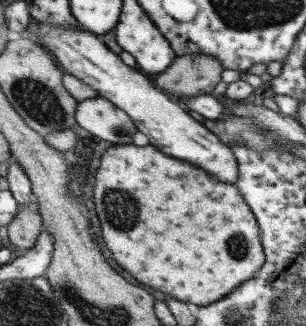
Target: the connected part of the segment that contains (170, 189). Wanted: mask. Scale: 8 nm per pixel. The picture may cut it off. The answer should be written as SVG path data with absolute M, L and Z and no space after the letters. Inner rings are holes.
M152 145L110 147L98 171L93 193L104 225L104 239L120 265L140 279L140 283L174 299L198 306L210 305L252 279L265 264L257 219L237 186L214 181L210 175L204 175L202 169L172 159Z

